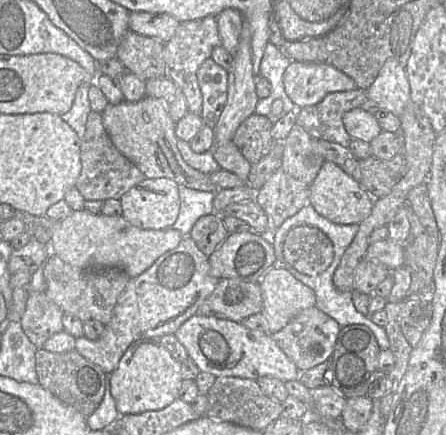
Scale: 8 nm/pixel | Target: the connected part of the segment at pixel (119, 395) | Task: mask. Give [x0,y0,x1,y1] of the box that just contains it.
[110,339,183,415]

